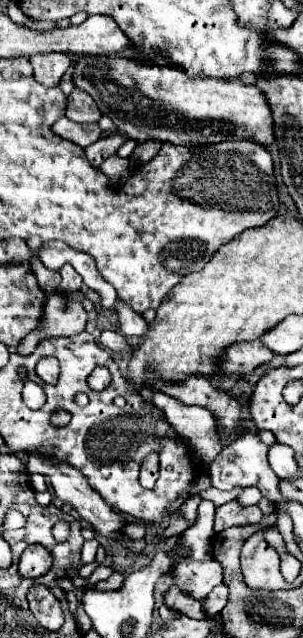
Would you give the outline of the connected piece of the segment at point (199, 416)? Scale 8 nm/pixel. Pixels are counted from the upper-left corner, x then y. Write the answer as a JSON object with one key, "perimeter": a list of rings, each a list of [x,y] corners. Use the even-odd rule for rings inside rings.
{"perimeter":[[[154,390],[152,396],[154,404],[166,412],[168,422],[176,428],[176,432],[190,440],[196,460],[210,464],[222,450],[218,434],[214,432],[214,418],[210,416],[210,412],[200,406],[186,406],[160,390]]]}

